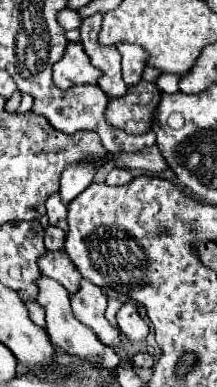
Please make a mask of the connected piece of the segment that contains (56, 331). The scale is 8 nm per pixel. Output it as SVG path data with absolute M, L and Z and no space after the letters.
M40 277L40 279L36 279L36 283L38 283L38 297L36 297L36 301L44 307L44 311L46 311L46 331L48 331L48 335L50 335L50 341L56 345L56 347L60 347L60 349L64 349L64 351L68 351L68 353L76 353L76 355L80 355L80 357L86 357L86 359L90 359L100 371L114 371L116 367L118 367L118 363L120 363L120 357L114 353L114 349L112 347L106 347L104 343L100 343L100 339L94 335L94 331L90 329L90 327L86 327L86 325L82 325L76 317L74 317L74 313L72 313L72 309L70 309L70 297L68 297L68 291L58 283L58 281L54 281L54 279L50 279L50 277Z

